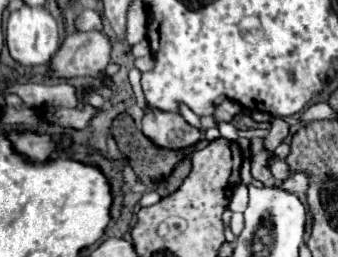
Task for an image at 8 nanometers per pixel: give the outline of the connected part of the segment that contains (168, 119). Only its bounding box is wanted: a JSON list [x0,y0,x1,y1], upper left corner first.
[140,108,200,150]

